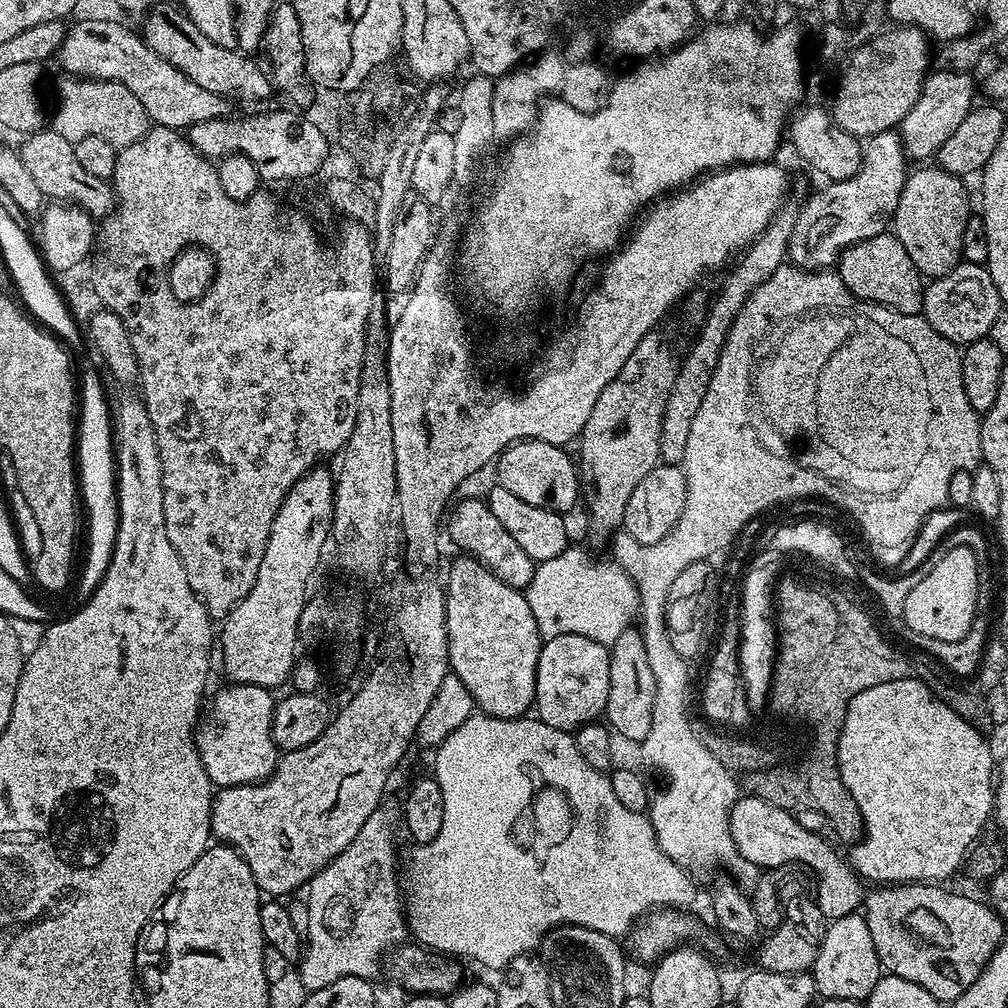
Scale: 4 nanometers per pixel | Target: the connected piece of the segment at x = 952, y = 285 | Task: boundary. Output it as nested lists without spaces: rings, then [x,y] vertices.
[[[961,262],[950,274],[935,277],[924,290],[924,311],[922,315],[938,334],[954,345],[967,346],[975,340],[983,340],[988,335],[990,326],[994,326],[994,318],[1002,310],[998,286],[994,286],[994,278],[990,278],[987,267],[983,264]]]

